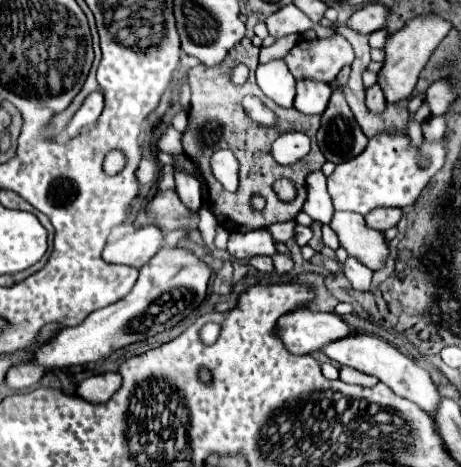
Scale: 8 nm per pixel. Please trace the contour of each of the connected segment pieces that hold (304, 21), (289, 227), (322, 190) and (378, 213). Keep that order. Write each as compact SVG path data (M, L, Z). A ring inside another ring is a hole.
M286 5L284 9L276 11L266 19L268 31L272 37L284 37L290 33L304 33L306 29L313 29L320 38L328 38L334 35L334 30L314 23L296 7L296 5Z
M286 221L286 223L274 223L268 227L268 231L272 233L276 243L286 243L288 239L294 237L294 227L296 221Z
M316 171L308 175L306 179L306 189L308 189L308 199L304 203L304 211L320 223L330 223L334 217L334 205L332 199L326 191L326 177L322 171Z
M388 207L374 209L366 215L366 223L378 231L386 231L386 229L394 227L400 219L402 219L402 209L388 209Z

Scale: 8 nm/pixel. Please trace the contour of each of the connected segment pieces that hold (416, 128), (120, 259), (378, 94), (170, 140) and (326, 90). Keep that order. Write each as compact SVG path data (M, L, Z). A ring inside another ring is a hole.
M414 113L408 119L408 135L412 137L412 145L418 147L422 143L422 129L420 129L420 123L414 119Z
M158 225L140 227L122 239L108 243L102 257L106 263L122 263L140 269L164 243L164 231Z
M378 83L372 85L372 87L366 91L366 105L368 105L368 109L370 109L372 113L382 111L382 109L384 109L384 103L386 103L386 99L384 99L384 93L382 93L380 85L378 85Z
M172 125L166 127L166 131L162 133L160 141L158 141L160 151L170 153L170 155L182 155L182 133L178 133Z
M298 81L296 83L296 99L294 107L306 115L322 115L328 99L332 95L332 87L322 81Z

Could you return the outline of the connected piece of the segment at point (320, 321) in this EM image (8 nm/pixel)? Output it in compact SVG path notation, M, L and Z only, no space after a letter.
M298 309L294 313L288 313L288 315L280 317L278 323L280 323L278 325L280 339L284 341L286 349L294 355L306 355L306 353L320 351L324 345L328 345L328 343L332 343L340 337L350 337L352 333L356 333L356 327L348 325L338 315L334 315L334 313L316 313L316 311L310 311L310 309Z

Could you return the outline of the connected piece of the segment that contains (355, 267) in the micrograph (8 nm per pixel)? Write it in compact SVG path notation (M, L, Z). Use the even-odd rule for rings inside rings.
M347 257L342 271L344 271L346 279L350 281L350 285L352 285L356 291L368 291L368 289L370 289L372 271L366 269L362 263L358 263L357 259L352 261L352 257Z

